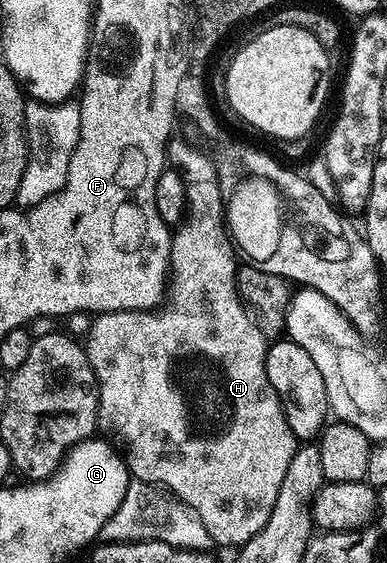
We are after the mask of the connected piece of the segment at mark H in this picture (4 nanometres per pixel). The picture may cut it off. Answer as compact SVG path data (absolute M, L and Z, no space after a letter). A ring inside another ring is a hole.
M169 140L166 146L166 161L171 168L180 173L188 191L188 203L183 221L175 226L172 233L172 250L168 267L170 280L166 285L166 300L153 309L120 309L117 313L101 313L91 318L92 326L88 329L86 348L90 367L96 376L96 423L99 432L110 439L112 445L122 448L122 456L128 466L129 474L135 480L148 481L151 485L163 487L173 497L178 498L183 505L189 505L202 519L202 527L210 531L213 542L219 545L245 545L250 538L256 537L262 527L270 519L274 511L274 499L278 499L278 487L282 487L282 479L286 479L286 467L290 467L290 459L294 459L298 442L290 431L290 423L286 423L286 415L282 411L282 403L266 375L266 355L270 344L265 330L258 324L255 316L246 308L236 289L236 271L238 268L237 250L228 232L225 222L225 201L219 187L219 177L216 174L216 163L211 156L184 141Z

